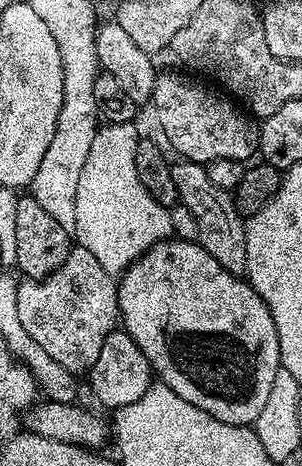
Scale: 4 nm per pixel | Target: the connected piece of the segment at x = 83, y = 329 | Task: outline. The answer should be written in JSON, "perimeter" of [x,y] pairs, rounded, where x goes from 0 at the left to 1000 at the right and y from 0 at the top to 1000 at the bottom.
{"perimeter":[[[245,528],[232,536],[222,560],[182,577],[149,599],[83,599],[60,605],[56,627],[63,629],[63,689],[76,689],[76,706],[103,715],[103,723],[136,747],[182,766],[209,792],[245,800],[291,800],[315,783],[331,753],[341,751],[341,732],[381,708],[394,693],[394,670],[387,663],[387,612],[391,601],[315,560],[305,543],[288,534]]]}

